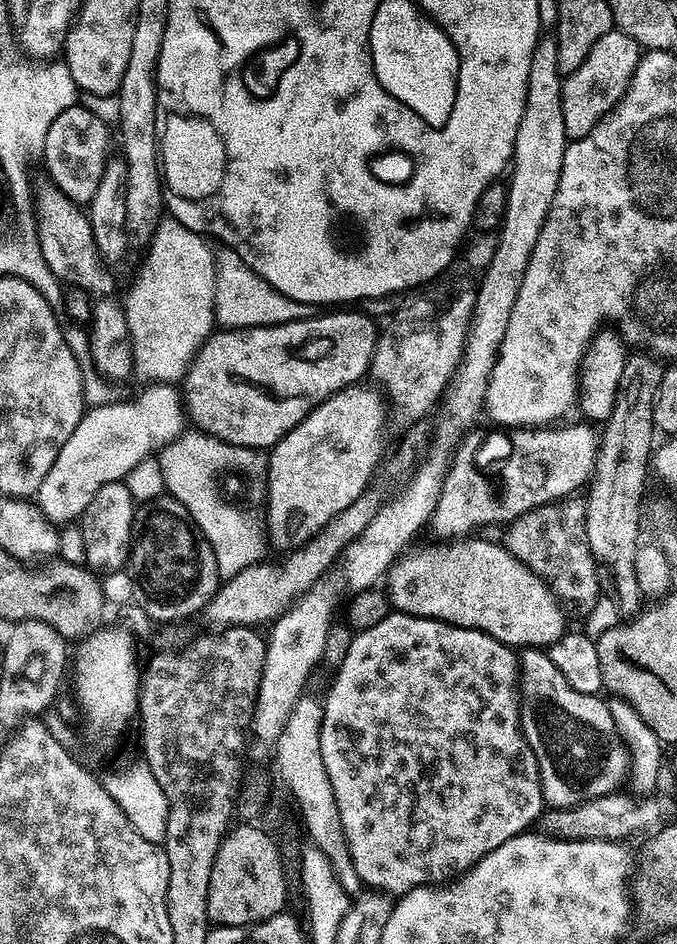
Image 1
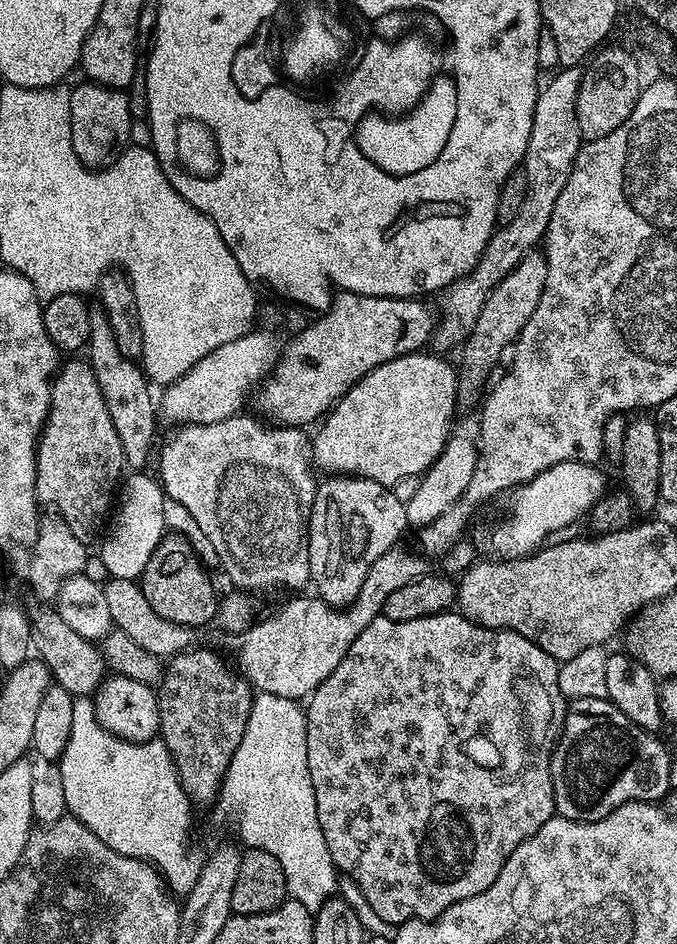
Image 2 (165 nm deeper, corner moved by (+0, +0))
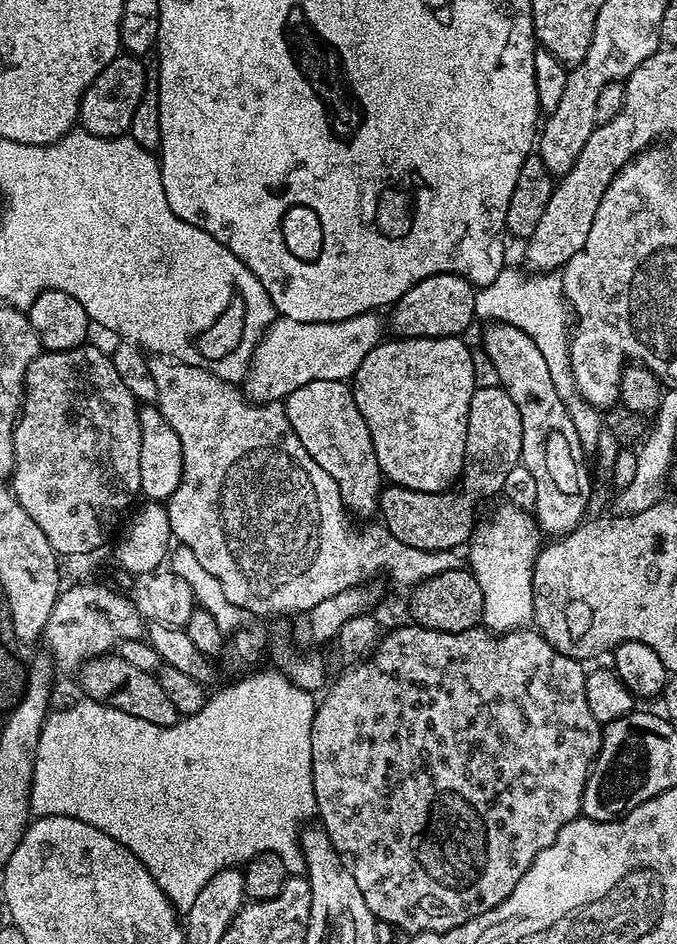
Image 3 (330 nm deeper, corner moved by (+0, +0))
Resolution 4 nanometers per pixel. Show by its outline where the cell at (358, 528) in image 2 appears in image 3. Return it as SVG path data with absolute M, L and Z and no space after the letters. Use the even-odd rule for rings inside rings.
M318 379L300 386L284 399L284 412L302 446L322 470L326 470L343 496L351 513L374 514L382 489L379 453L369 423L360 412L347 381Z

